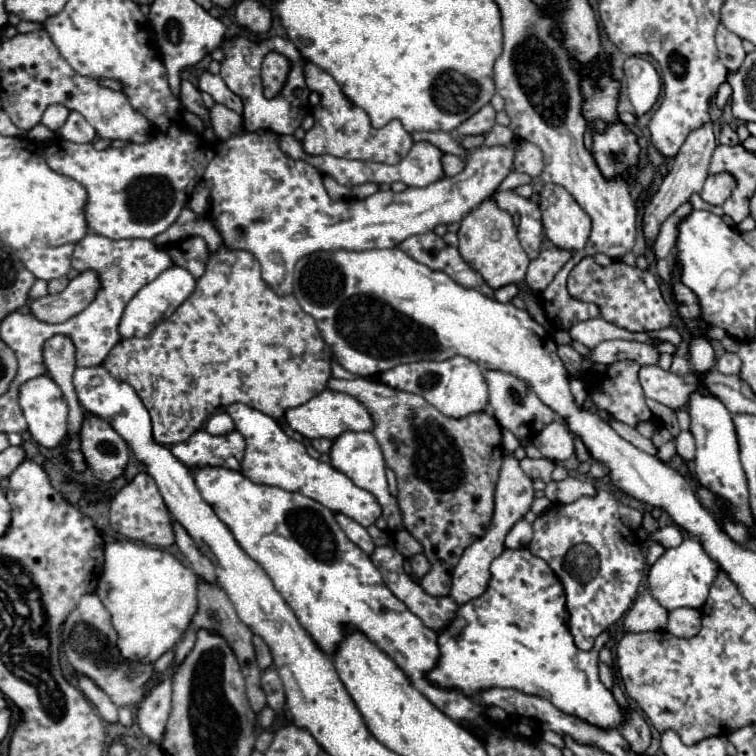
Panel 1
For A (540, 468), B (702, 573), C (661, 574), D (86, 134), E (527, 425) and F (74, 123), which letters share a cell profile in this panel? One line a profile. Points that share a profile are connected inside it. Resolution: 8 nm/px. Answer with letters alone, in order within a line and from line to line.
A
B C
D F
E

